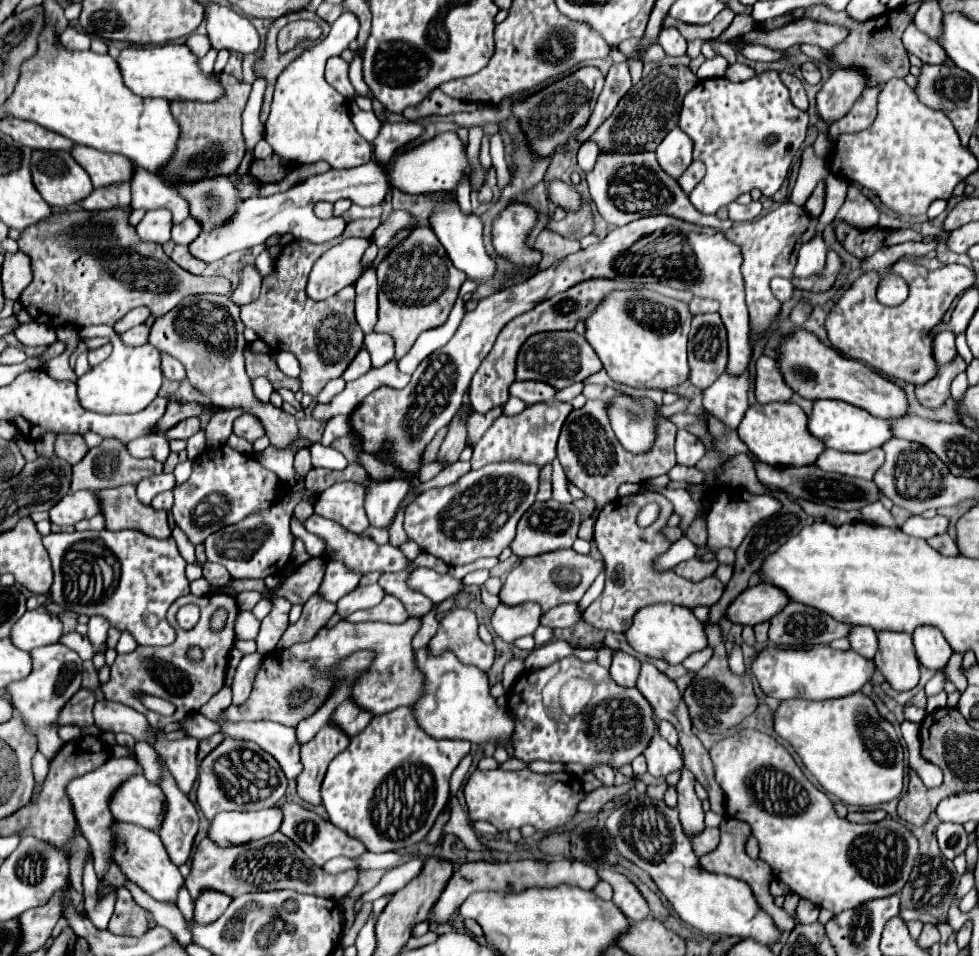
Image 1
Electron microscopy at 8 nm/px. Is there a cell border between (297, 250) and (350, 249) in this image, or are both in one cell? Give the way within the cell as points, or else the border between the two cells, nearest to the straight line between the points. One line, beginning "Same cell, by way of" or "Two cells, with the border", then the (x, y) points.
Two cells, with the border (332, 247), (316, 261), (316, 264), (310, 271), (306, 289), (308, 297), (311, 297), (314, 301), (325, 301), (338, 294), (346, 286), (355, 285)

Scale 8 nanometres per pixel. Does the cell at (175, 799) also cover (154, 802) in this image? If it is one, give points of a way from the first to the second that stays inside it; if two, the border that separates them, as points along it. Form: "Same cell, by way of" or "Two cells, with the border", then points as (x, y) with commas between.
Two cells, with the border (157, 785), (164, 792), (165, 797), (164, 819), (161, 820), (161, 825), (158, 832)

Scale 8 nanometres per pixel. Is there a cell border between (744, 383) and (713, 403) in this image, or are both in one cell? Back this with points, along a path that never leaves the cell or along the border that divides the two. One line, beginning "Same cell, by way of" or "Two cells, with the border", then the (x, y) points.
Same cell, by way of (725, 390)

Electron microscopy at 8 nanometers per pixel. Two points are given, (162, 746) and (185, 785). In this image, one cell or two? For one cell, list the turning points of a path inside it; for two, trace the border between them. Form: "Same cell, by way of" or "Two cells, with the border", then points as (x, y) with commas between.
Same cell, by way of (177, 770)

